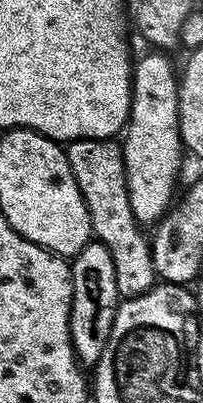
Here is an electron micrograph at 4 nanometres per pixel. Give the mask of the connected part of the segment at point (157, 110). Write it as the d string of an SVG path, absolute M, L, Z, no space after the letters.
M147 50L143 57L134 61L131 69L131 114L127 117L127 126L121 136L129 206L133 206L135 220L140 226L155 226L166 216L172 207L171 195L175 192L175 179L179 176L179 167L183 164L185 149L183 139L179 137L179 76L177 68L171 65L166 51Z

